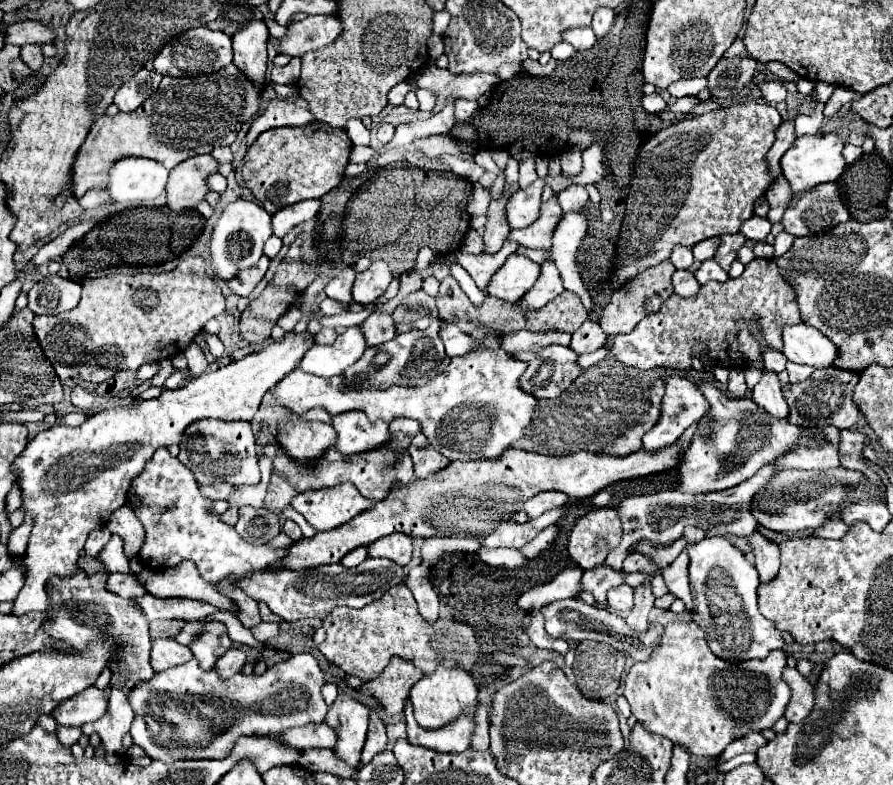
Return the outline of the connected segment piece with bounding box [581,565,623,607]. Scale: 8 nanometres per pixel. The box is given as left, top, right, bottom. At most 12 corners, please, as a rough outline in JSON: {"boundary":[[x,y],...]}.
{"boundary":[[607,565],[583,573],[581,591],[605,603],[607,591],[623,583],[623,571]]}

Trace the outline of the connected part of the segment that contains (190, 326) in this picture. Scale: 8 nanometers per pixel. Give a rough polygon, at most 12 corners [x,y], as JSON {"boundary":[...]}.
{"boundary":[[201,255],[81,277],[37,315],[59,379],[99,385],[183,353],[225,311]]}

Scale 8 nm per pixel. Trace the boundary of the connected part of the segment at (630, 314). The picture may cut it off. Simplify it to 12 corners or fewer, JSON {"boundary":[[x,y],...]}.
{"boundary":[[667,259],[611,295],[599,325],[629,333],[673,295]]}

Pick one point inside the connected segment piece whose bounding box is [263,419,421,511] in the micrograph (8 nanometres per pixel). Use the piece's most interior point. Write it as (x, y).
(374, 472)

